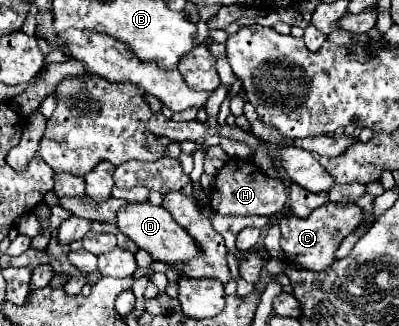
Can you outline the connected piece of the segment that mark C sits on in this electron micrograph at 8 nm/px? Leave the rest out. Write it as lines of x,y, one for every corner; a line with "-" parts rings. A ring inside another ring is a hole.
328,202
326,206
320,206
308,218
282,216
278,220
278,224
282,230
282,250
286,254
286,260
298,268
316,270
316,272
326,270
334,262
334,252
340,246
340,242
350,232
354,232
360,222
362,222
362,214
356,204
340,206
340,204
332,204
332,202

